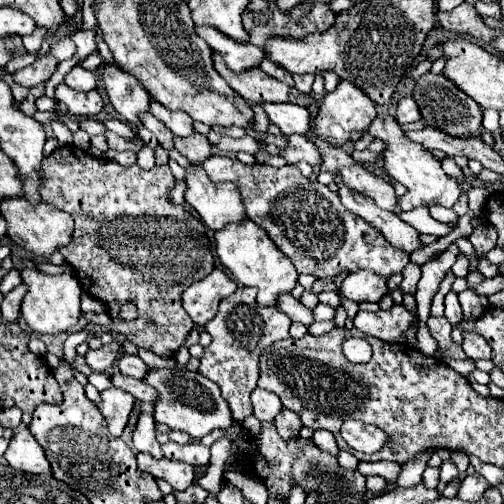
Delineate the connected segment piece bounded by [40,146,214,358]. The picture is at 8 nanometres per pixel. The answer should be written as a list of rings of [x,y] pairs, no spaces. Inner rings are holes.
[[[60,146],[44,158],[44,168],[40,168],[40,172],[44,172],[44,188],[40,188],[42,200],[74,218],[72,244],[66,244],[60,252],[72,266],[82,290],[106,302],[110,332],[126,336],[126,340],[134,342],[138,348],[146,348],[162,358],[174,356],[176,350],[184,346],[194,326],[192,318],[182,308],[180,296],[190,284],[214,270],[214,258],[204,224],[184,206],[168,202],[168,192],[174,186],[170,168],[154,166],[152,170],[142,170],[136,164],[122,166],[106,158],[94,158],[76,146]],[[126,302],[134,302],[138,308],[138,318],[134,322],[122,322],[118,318],[120,306]]]

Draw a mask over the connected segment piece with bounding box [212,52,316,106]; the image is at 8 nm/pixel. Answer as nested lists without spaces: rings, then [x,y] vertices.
[[[212,52],[214,56],[214,68],[216,72],[220,72],[220,76],[226,80],[226,84],[240,96],[244,96],[244,100],[248,102],[290,102],[290,104],[298,104],[298,106],[306,106],[306,104],[314,104],[316,100],[312,96],[306,96],[302,92],[298,92],[296,88],[286,86],[284,82],[266,76],[260,68],[250,68],[246,72],[232,72],[222,56],[218,52]]]

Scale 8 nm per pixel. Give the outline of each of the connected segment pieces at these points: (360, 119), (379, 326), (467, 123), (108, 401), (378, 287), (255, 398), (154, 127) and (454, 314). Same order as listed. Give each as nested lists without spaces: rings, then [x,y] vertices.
[[[340,80],[334,92],[324,96],[324,108],[316,118],[316,134],[332,146],[344,146],[354,130],[364,132],[376,118],[376,104],[348,80]]]
[[[394,306],[388,312],[360,310],[354,318],[354,326],[364,334],[380,338],[384,342],[398,342],[398,344],[406,344],[406,332],[414,322],[416,316],[412,316],[404,306]]]
[[[432,72],[424,74],[414,88],[414,100],[426,120],[428,126],[434,126],[450,136],[458,138],[468,138],[468,136],[480,136],[480,126],[482,126],[482,108],[466,96],[460,88],[456,88],[446,76],[434,76]]]
[[[108,388],[100,392],[98,410],[106,418],[108,430],[112,436],[122,436],[122,430],[128,422],[132,406],[134,406],[134,396],[120,388]]]
[[[368,270],[350,272],[350,276],[344,280],[340,292],[354,302],[362,302],[362,300],[378,302],[386,294],[386,280]]]
[[[256,388],[252,392],[252,406],[254,406],[254,416],[260,422],[272,422],[274,416],[280,412],[282,402],[280,402],[280,398],[274,392]]]
[[[144,112],[144,116],[140,116],[140,122],[158,138],[158,142],[166,150],[172,150],[174,148],[174,144],[172,144],[172,132],[164,124],[160,124],[160,120],[156,120],[150,112]]]
[[[448,292],[444,298],[444,316],[448,318],[448,322],[454,326],[462,320],[462,308],[458,302],[458,294],[456,292]]]

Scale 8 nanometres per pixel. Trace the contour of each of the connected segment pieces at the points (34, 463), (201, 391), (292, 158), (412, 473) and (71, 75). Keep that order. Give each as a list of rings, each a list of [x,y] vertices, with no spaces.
[[[20,430],[12,436],[8,450],[4,452],[6,462],[20,472],[28,474],[52,474],[50,462],[44,456],[42,446],[36,442],[36,438],[30,434],[30,430]]]
[[[150,368],[144,382],[158,392],[158,400],[154,404],[154,420],[158,424],[166,424],[170,430],[182,430],[192,438],[202,438],[216,428],[228,428],[232,424],[230,406],[220,396],[218,386],[198,372],[182,368]]]
[[[298,134],[288,136],[288,146],[280,150],[280,156],[282,156],[288,164],[302,162],[302,160],[308,162],[308,164],[312,164],[312,166],[322,164],[316,146],[312,146],[312,142],[306,140],[306,136],[298,136]]]
[[[432,450],[420,452],[420,454],[416,454],[412,460],[404,462],[404,464],[402,464],[402,470],[400,470],[398,478],[396,478],[396,486],[408,488],[408,486],[418,484],[418,482],[422,480],[422,472],[424,472],[424,468],[426,468],[430,456],[432,456]]]
[[[80,64],[74,66],[74,68],[66,74],[64,82],[66,82],[70,88],[78,90],[78,92],[90,92],[90,90],[96,88],[96,76],[94,76],[92,72],[84,70]]]

